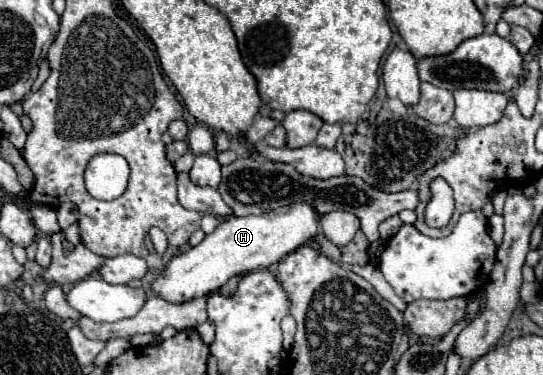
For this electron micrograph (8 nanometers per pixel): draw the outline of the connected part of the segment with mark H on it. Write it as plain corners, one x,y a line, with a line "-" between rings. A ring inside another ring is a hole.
292,203
264,215
222,219
220,225
196,247
172,257
166,269
152,281
150,289
168,303
184,303
206,295
212,289
222,287
234,275
278,263
288,251
294,251
300,243
306,243
318,233
318,219
320,215
312,211
310,203

